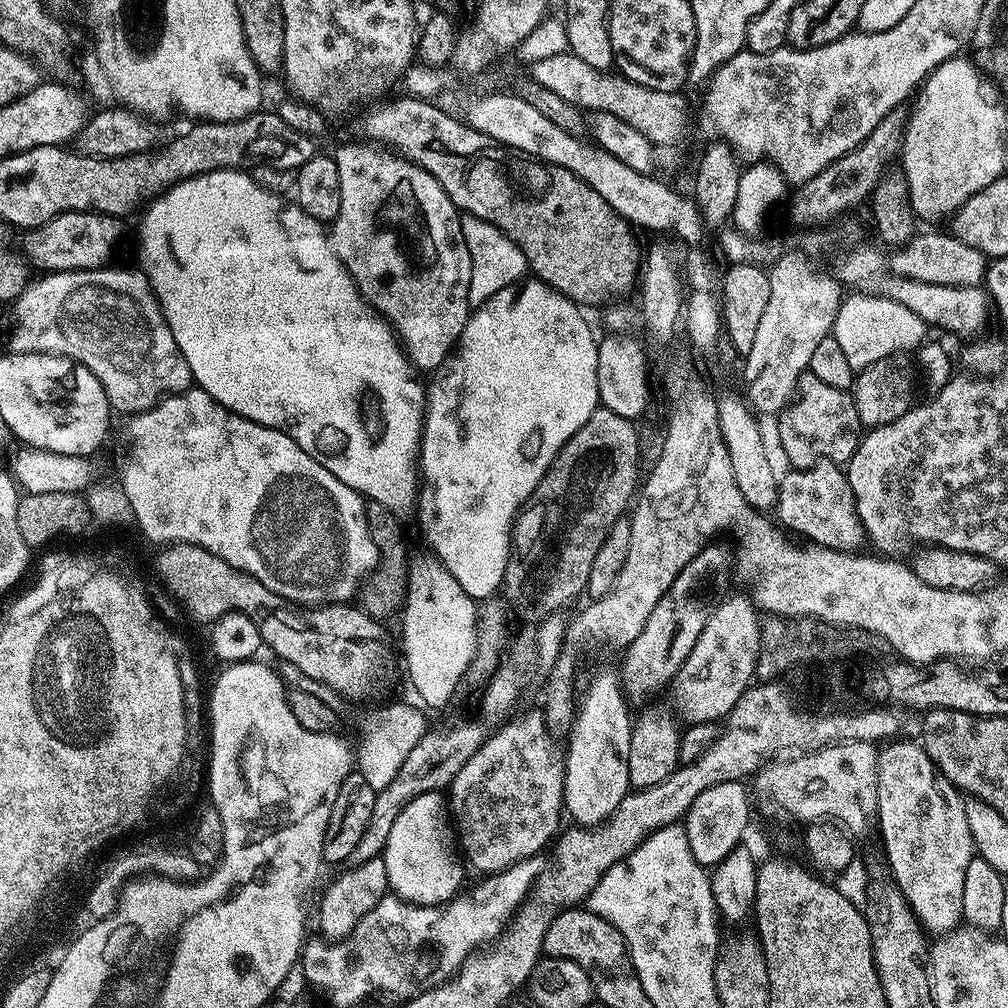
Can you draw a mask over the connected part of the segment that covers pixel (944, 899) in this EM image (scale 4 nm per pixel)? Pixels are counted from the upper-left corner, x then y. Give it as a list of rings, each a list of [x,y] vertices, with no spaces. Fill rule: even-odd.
[[[919,743],[891,744],[887,745],[889,748],[885,752],[883,749],[879,753],[874,809],[875,815],[880,815],[880,832],[884,838],[884,850],[888,854],[886,864],[891,879],[902,890],[925,933],[951,934],[961,927],[964,920],[962,890],[965,889],[966,868],[970,866],[974,855],[964,800],[958,789],[936,769]]]

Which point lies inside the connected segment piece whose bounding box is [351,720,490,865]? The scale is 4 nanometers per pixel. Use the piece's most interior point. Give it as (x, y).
(433, 764)

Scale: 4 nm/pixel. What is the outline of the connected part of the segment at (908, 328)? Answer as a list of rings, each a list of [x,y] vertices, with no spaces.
[[[848,295],[843,297],[830,335],[846,353],[853,370],[870,366],[887,356],[911,353],[925,343],[926,325],[922,318],[918,318],[918,314],[914,314],[914,310],[906,310],[906,306],[894,302],[889,296]]]

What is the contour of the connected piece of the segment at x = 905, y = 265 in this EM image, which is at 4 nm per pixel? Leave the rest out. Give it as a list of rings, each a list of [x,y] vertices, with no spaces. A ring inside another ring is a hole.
[[[924,232],[912,237],[907,244],[897,247],[892,256],[892,268],[897,277],[906,280],[917,280],[920,283],[930,283],[934,286],[958,286],[959,288],[977,287],[986,276],[986,258],[974,246],[962,242],[957,236],[944,232]]]

